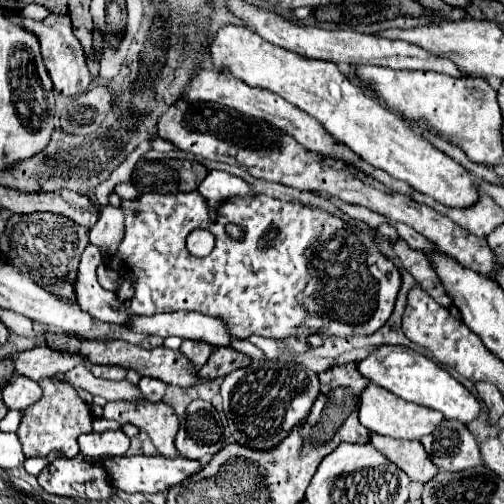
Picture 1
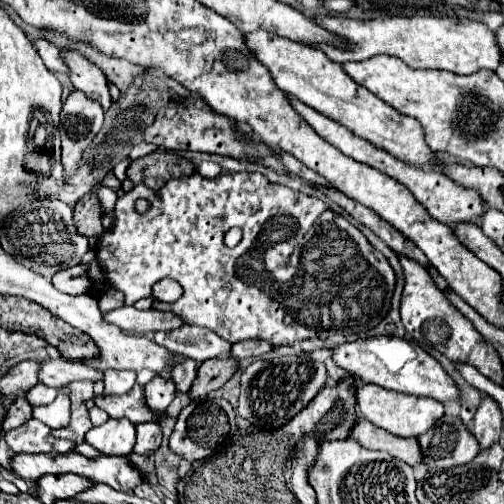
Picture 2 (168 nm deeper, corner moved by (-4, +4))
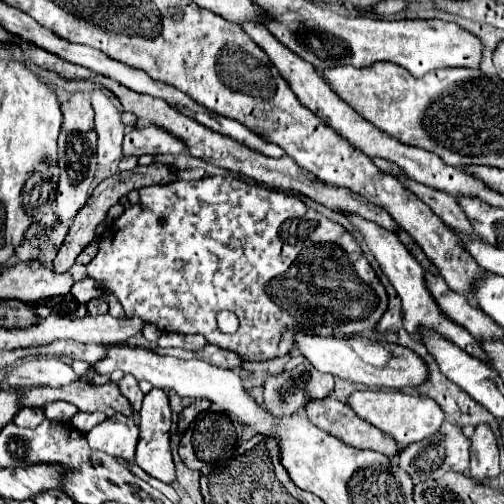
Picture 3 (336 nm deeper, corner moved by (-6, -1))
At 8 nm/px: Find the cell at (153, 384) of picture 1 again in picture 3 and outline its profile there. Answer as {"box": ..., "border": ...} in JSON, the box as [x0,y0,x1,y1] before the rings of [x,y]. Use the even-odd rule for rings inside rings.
{"box":[136,389,176,483],"border":[[[152,389],[146,393],[142,409],[140,409],[140,443],[136,449],[136,463],[154,479],[162,483],[174,483],[176,481],[176,469],[172,463],[172,453],[170,453],[170,407],[168,407],[168,397],[162,389]]]}

